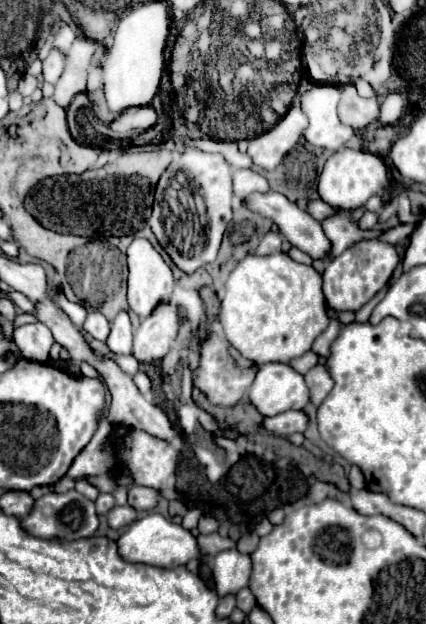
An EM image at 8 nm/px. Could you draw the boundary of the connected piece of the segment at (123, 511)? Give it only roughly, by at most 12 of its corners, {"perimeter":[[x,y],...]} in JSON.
{"perimeter":[[116,505],[108,513],[108,525],[126,527],[138,511],[130,505]]}

